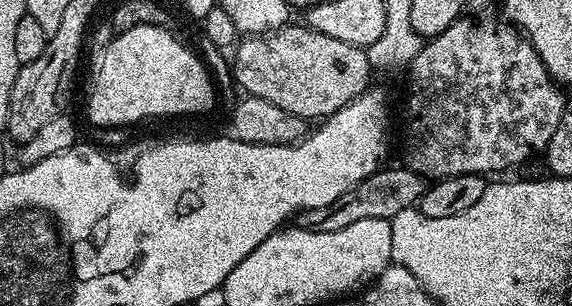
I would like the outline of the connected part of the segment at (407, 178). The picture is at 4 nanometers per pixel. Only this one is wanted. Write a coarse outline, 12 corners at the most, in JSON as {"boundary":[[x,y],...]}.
{"boundary":[[381,167],[336,204],[304,210],[299,228],[342,231],[413,208],[425,178]]}

